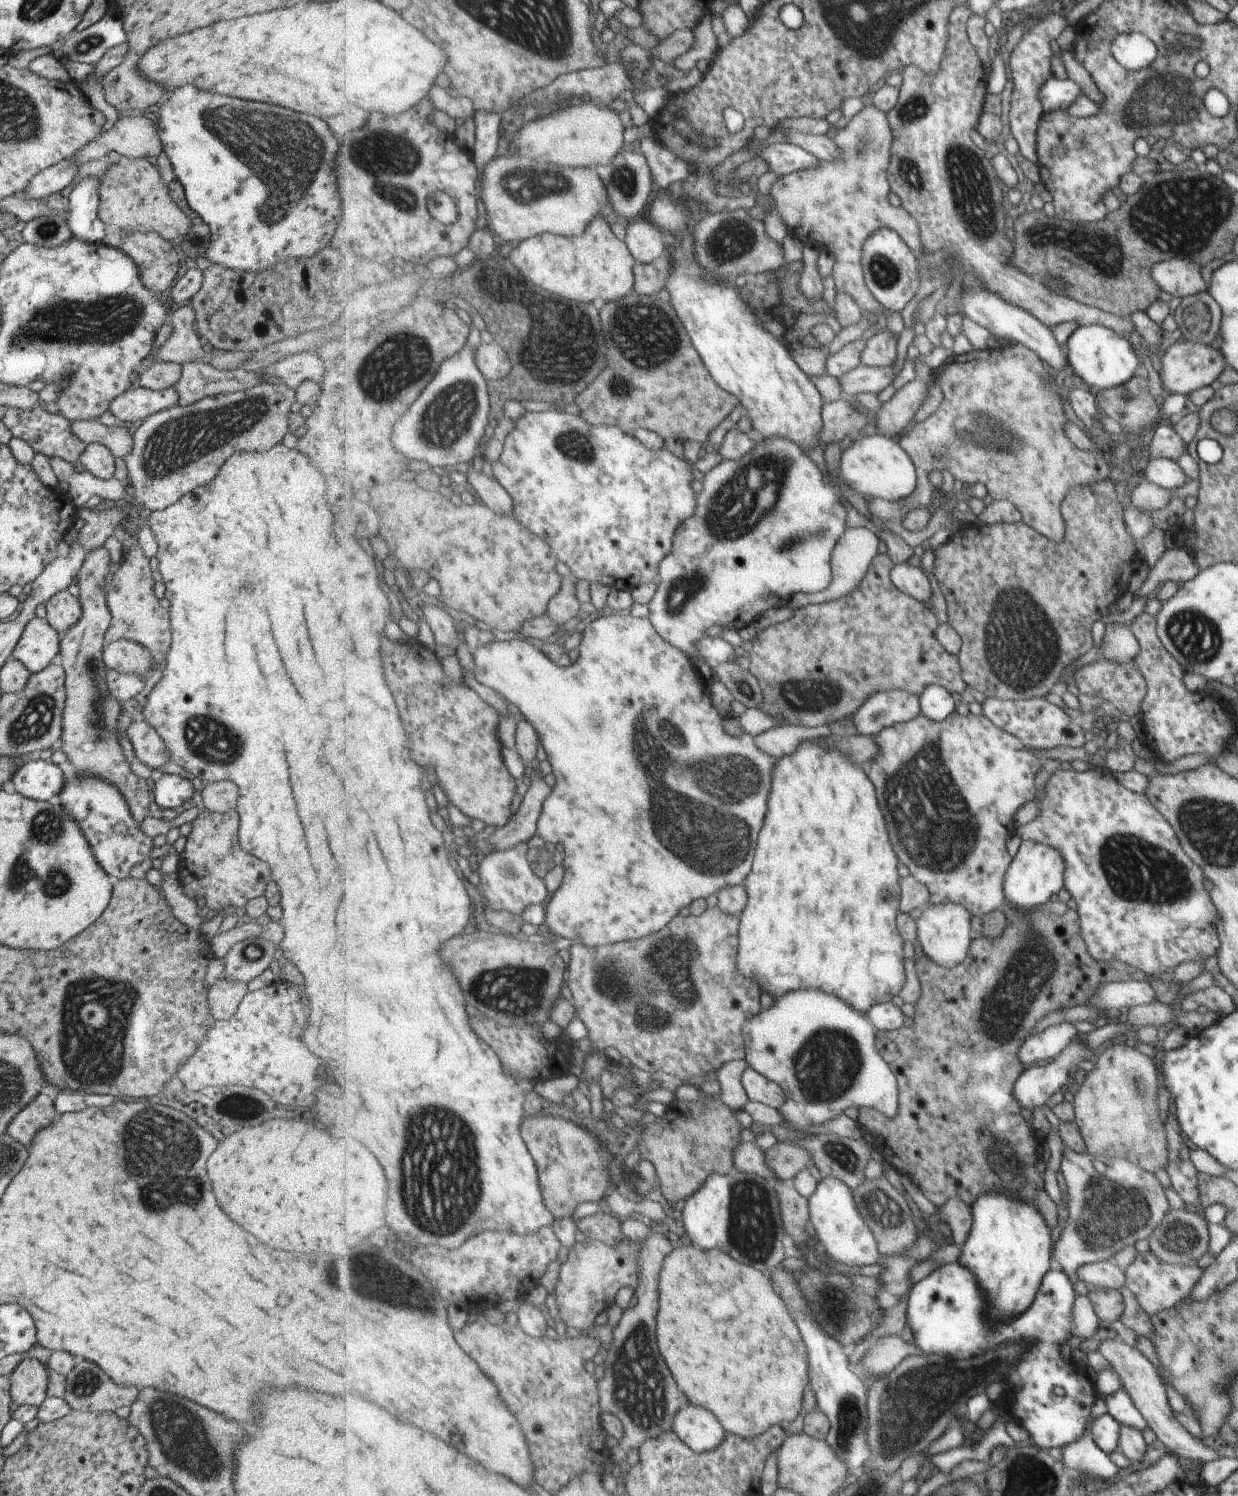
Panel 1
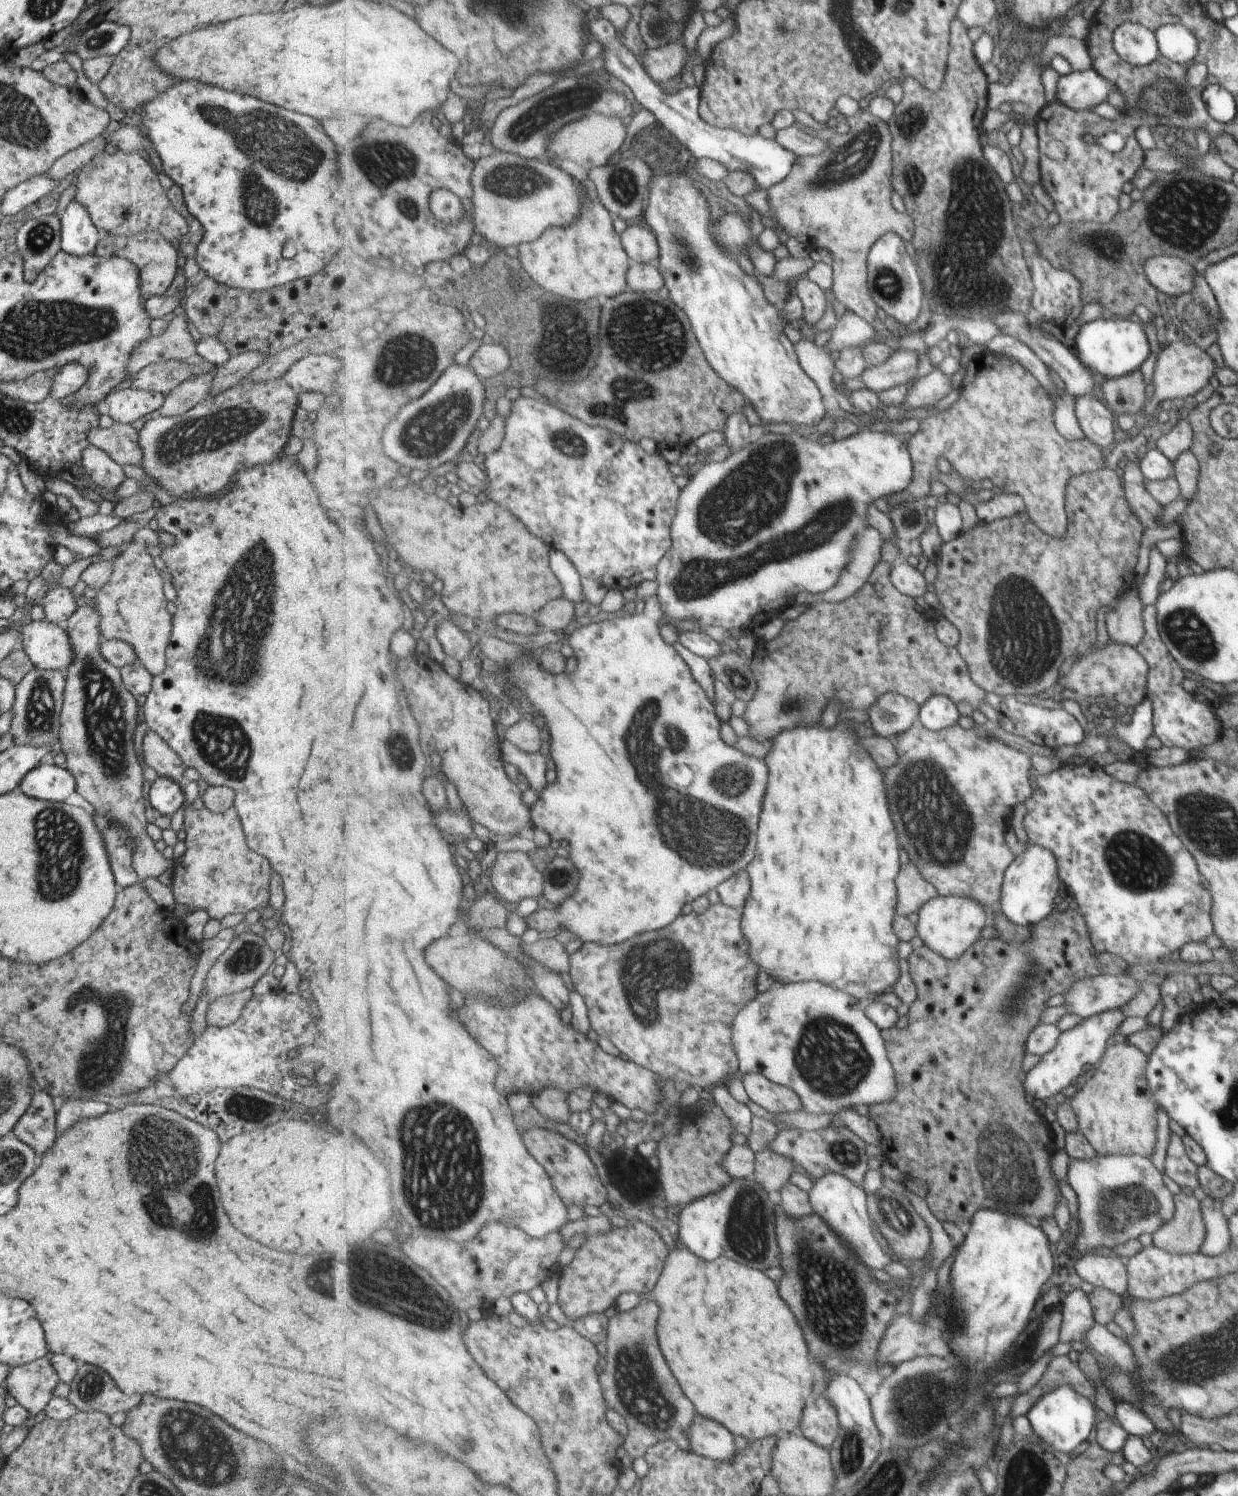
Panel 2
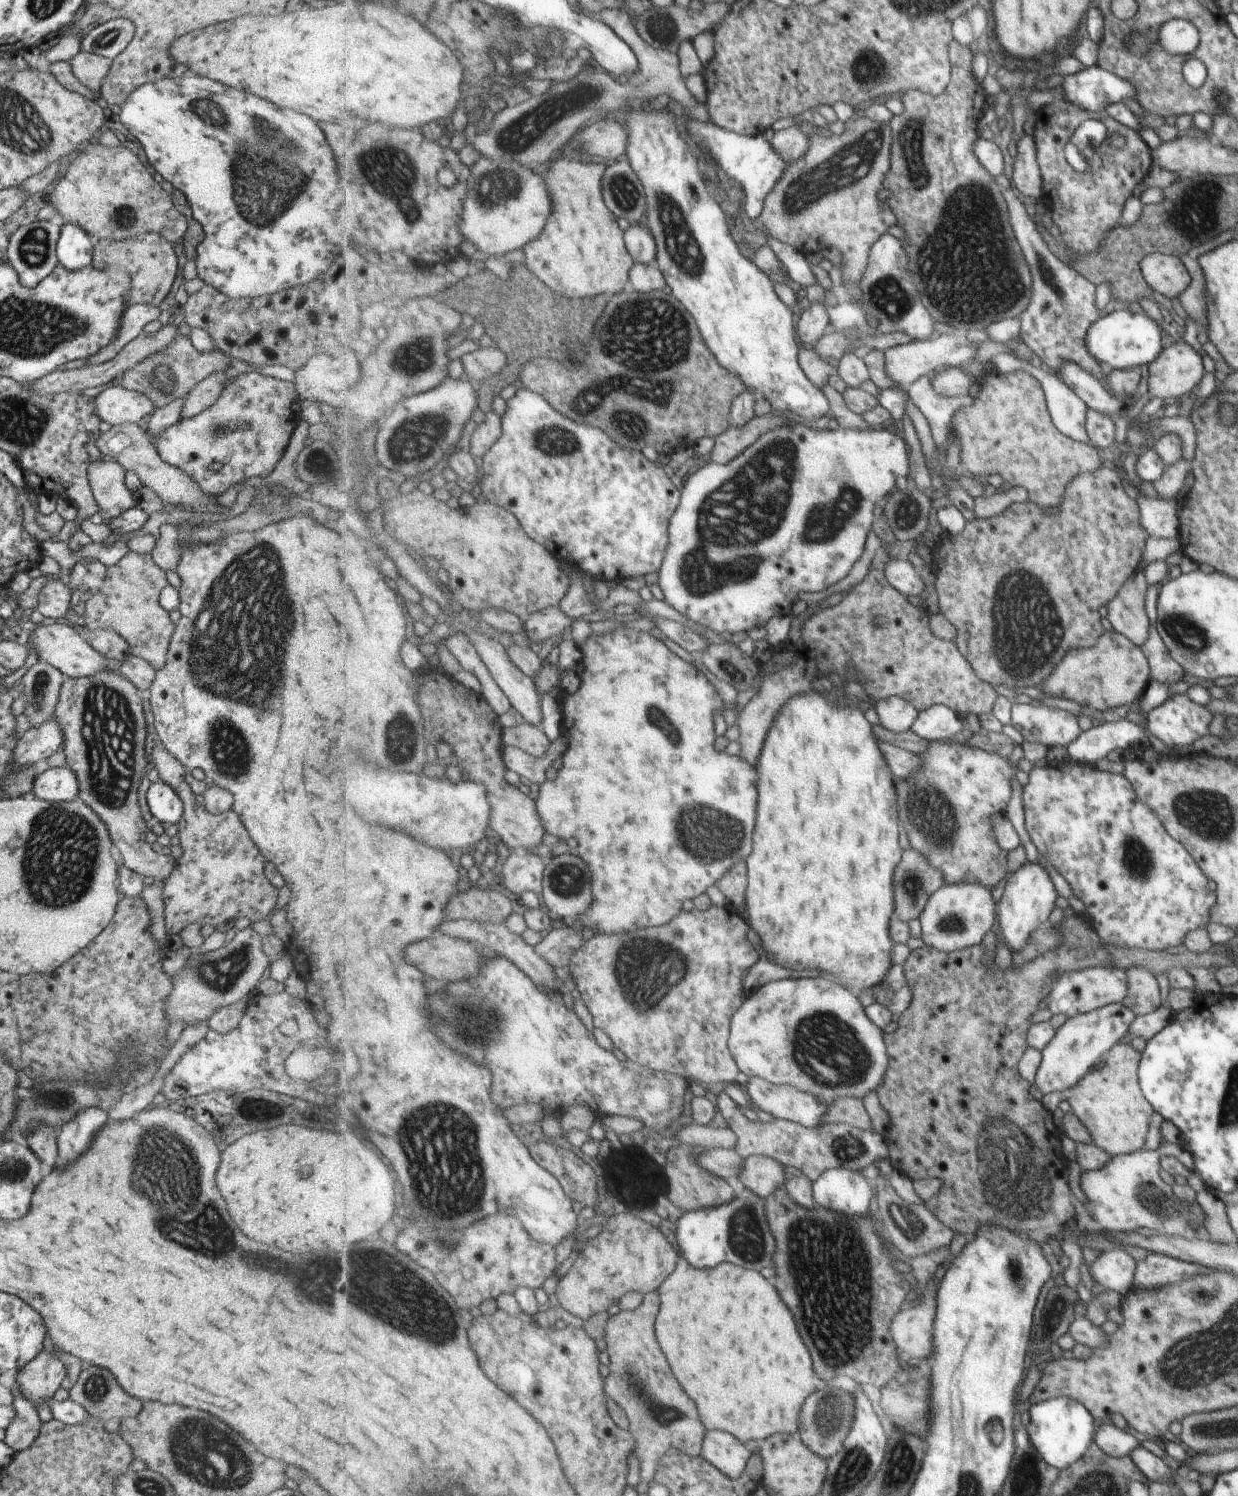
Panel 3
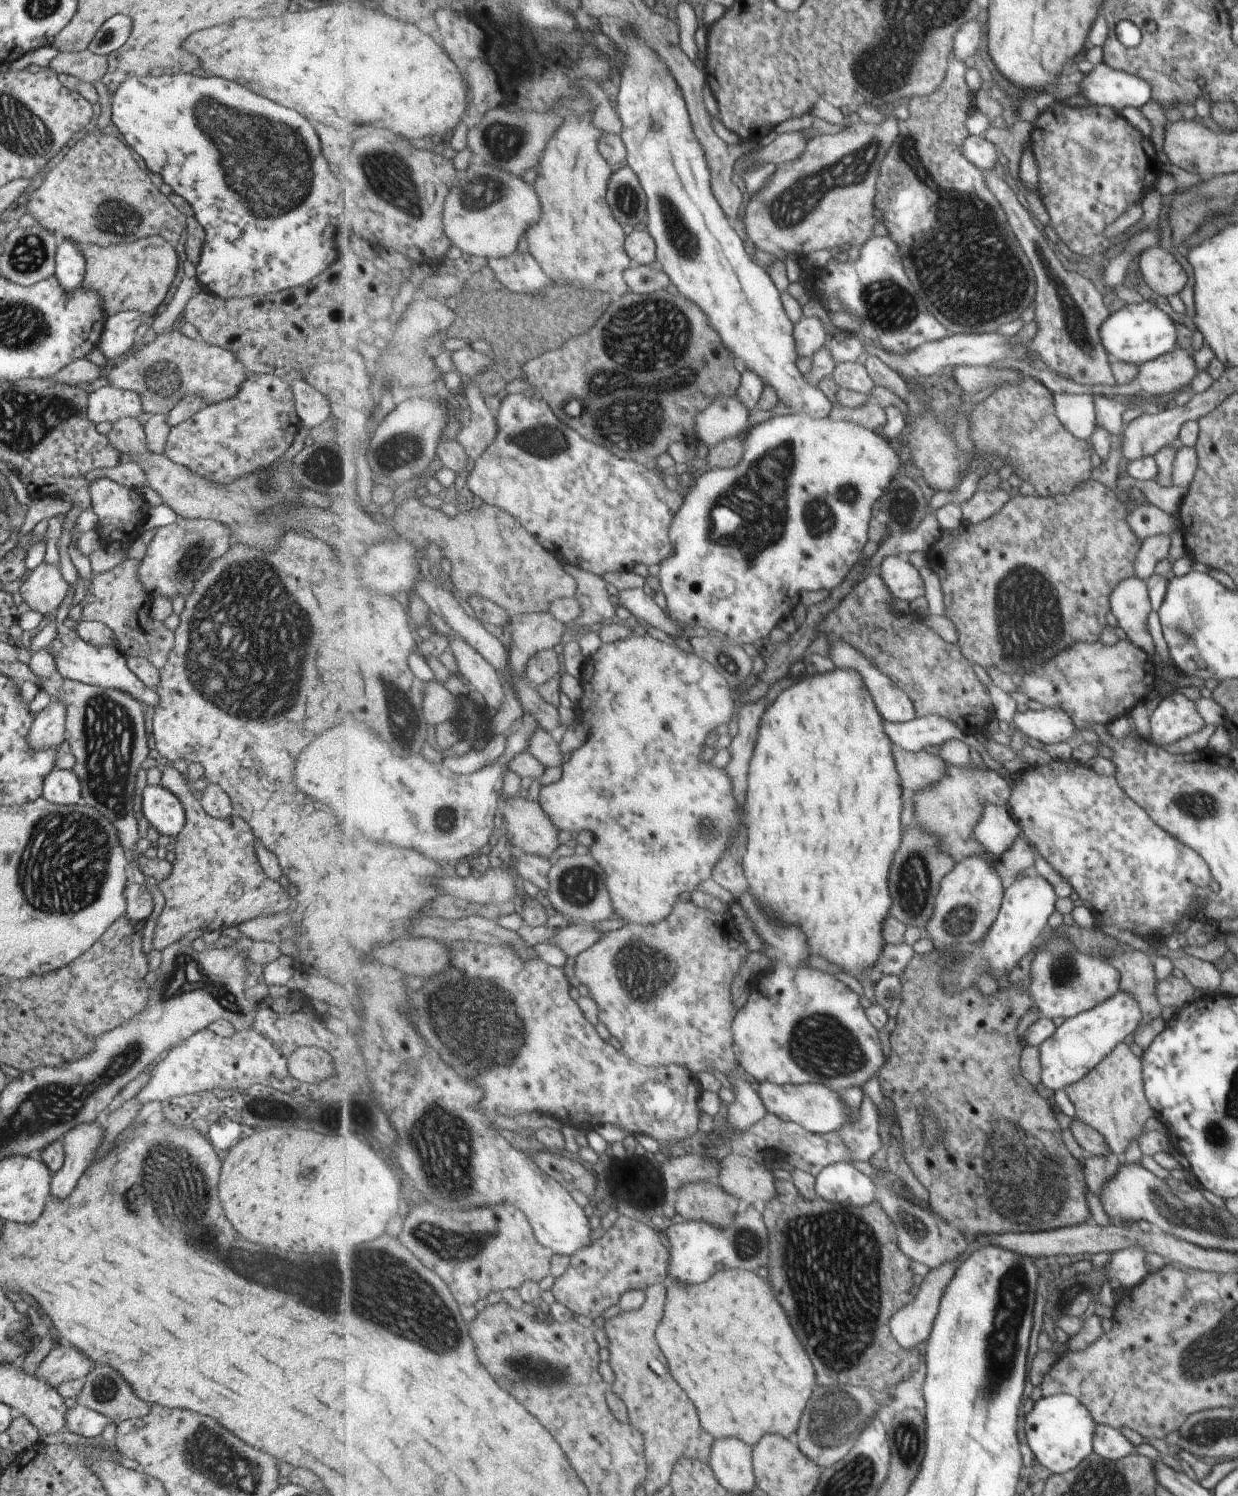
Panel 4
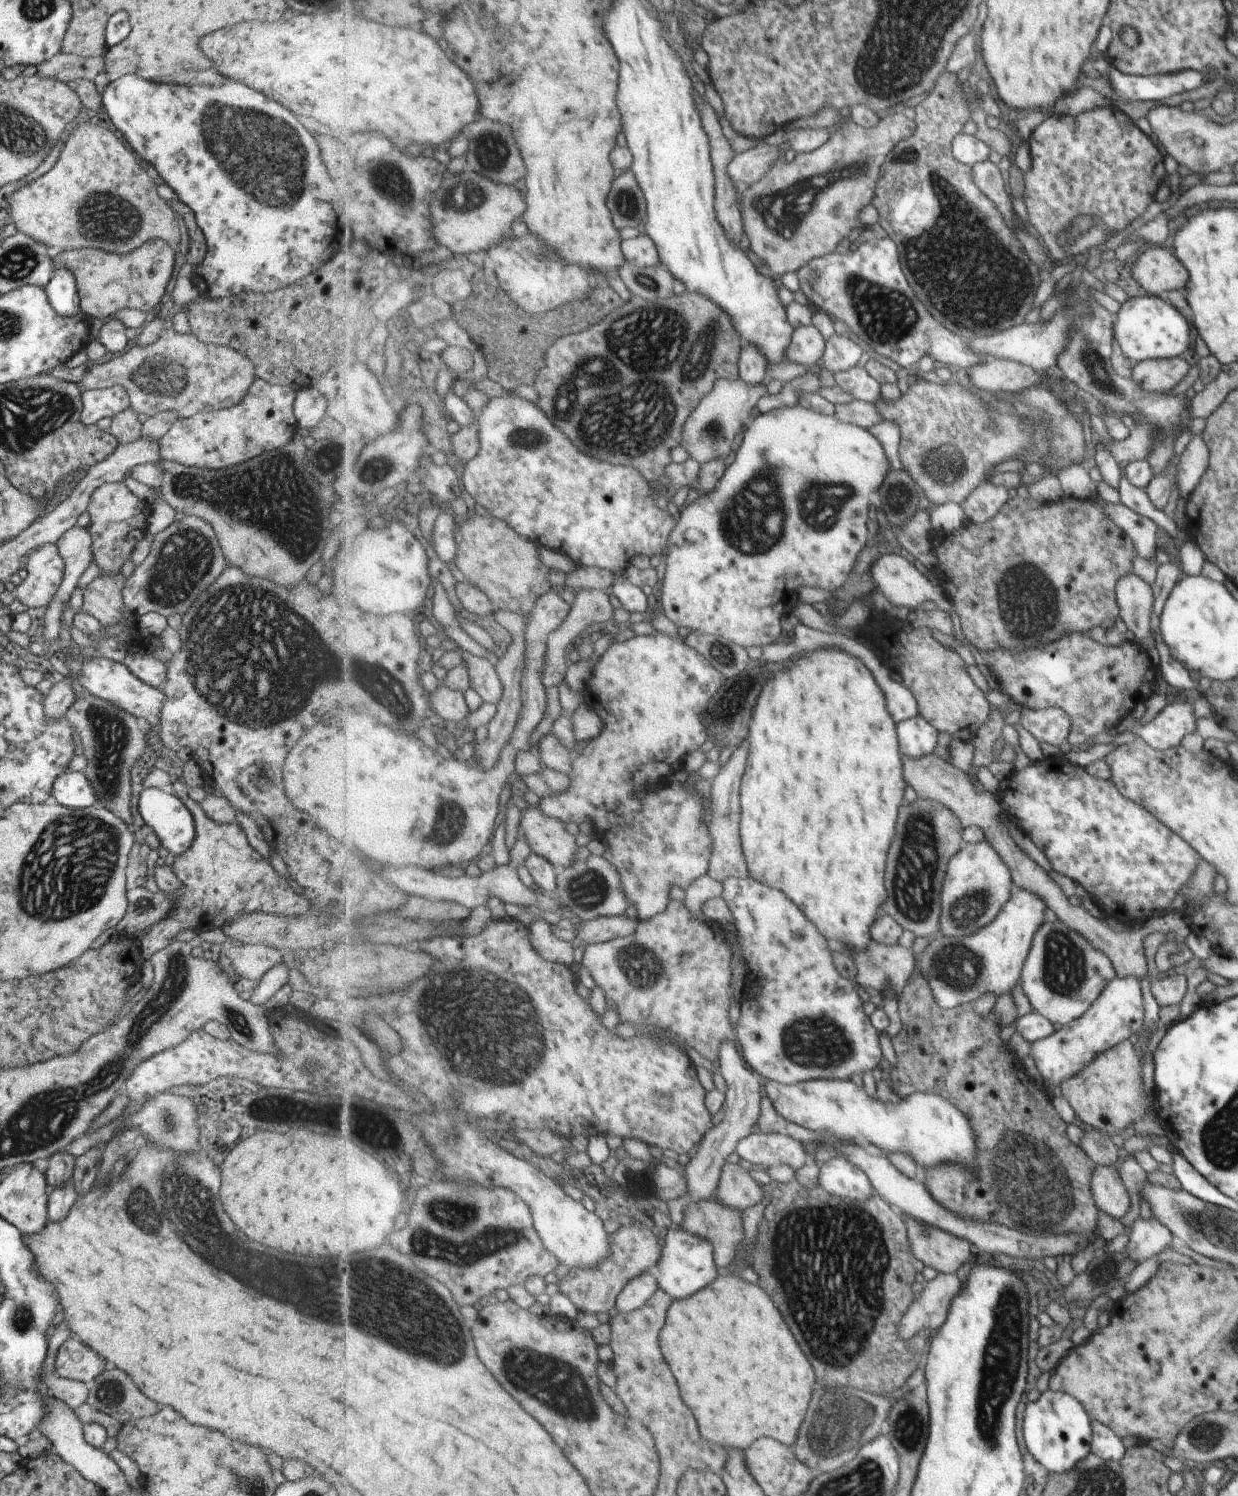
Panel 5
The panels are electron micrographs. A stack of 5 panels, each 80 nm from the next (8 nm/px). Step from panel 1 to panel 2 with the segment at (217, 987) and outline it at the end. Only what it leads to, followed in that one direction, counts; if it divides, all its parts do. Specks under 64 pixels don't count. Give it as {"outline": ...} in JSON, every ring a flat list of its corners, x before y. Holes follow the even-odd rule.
{"outline":[[245,988,242,991,220,996,209,1001,205,1011,206,1024,224,1027,232,1023,238,1017,244,1002,250,995,250,989]]}

